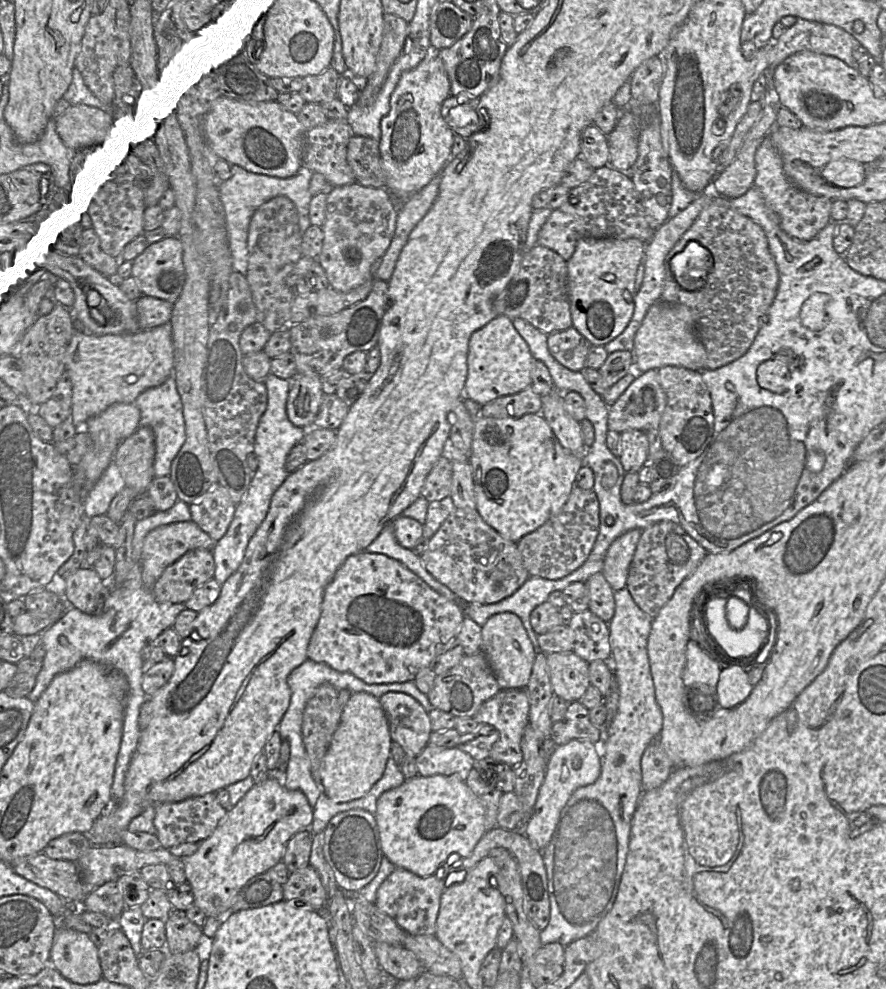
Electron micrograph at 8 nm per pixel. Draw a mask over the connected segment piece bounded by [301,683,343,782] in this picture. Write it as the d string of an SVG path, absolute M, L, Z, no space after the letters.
M329 683L318 686L305 706L302 740L316 782L319 782L321 761L340 723L342 710L338 703L338 691Z

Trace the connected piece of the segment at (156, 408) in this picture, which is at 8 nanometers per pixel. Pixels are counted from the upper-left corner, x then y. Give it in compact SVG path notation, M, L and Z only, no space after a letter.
M174 374L161 385L143 391L134 402L140 410L140 427L148 426L155 437L155 477L170 476L171 466L186 440L183 403L176 387Z

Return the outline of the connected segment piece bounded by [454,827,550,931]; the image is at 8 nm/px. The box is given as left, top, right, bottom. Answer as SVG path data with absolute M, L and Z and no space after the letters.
M494 827L486 831L470 856L466 858L454 858L459 862L455 866L460 866L462 870L469 870L476 866L483 858L487 857L492 849L499 847L507 849L517 861L522 881L525 913L540 931L543 930L548 925L550 919L550 899L547 888L546 868L541 851L529 842L522 830L506 830L500 827Z

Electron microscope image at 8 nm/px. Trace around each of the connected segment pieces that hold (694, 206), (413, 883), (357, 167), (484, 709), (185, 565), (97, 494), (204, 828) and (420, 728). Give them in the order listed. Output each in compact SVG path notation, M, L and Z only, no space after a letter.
M706 189L700 195L691 202L689 206L687 206L684 210L682 210L680 213L678 213L676 216L669 218L658 230L655 231L655 234L651 238L651 240L646 244L646 250L645 250L645 270L644 270L644 279L641 284L641 287L639 291L636 294L635 297L635 308L633 316L627 326L627 328L624 330L623 333L621 333L618 337L616 337L613 341L609 342L605 345L605 348L609 354L615 352L615 351L631 351L633 352L634 348L634 340L635 335L642 325L642 322L649 310L649 308L656 303L659 300L662 300L662 293L665 286L665 277L666 277L666 257L670 250L675 246L675 244L679 241L679 239L682 237L682 235L692 226L700 212L702 211L703 207L707 203L707 201L713 197L713 196L722 196L722 195L716 195L714 190L712 189Z
M444 864L434 874L428 877L420 877L408 870L395 868L378 888L374 904L381 912L391 917L406 933L414 935L435 935L440 899L445 889L445 880L451 871L455 872L457 870L451 869L449 864Z
M353 135L347 146L347 162L356 182L365 187L385 188L386 186L379 142L380 140Z
M526 689L500 690L495 696L484 702L472 718L478 724L493 726L499 733L499 738L489 753L491 759L511 767L516 767L521 763L523 759L521 741L524 730L529 724L529 698Z
M195 549L167 567L152 592L161 603L186 603L196 589L214 578L214 573L212 551Z
M112 461L84 498L85 518L106 515L114 497L125 487L120 470Z
M216 793L188 798L181 802L161 803L155 806L154 826L156 836L164 849L183 843L201 843L209 838L225 819L227 810L216 799Z
M400 692L385 693L379 703L388 721L391 741L398 743L405 755L416 758L432 733L427 712L413 697Z

